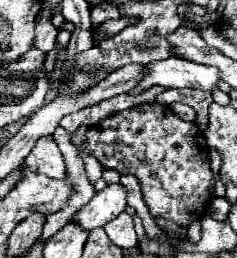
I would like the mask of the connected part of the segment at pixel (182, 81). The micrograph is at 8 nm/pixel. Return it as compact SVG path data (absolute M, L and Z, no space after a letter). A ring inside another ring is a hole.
M169 57L161 63L151 63L145 79L141 79L141 83L131 91L131 95L137 95L143 89L149 89L153 85L161 85L165 89L167 87L191 87L191 89L213 91L217 89L219 81L221 81L221 75L217 67L191 63L179 57Z

